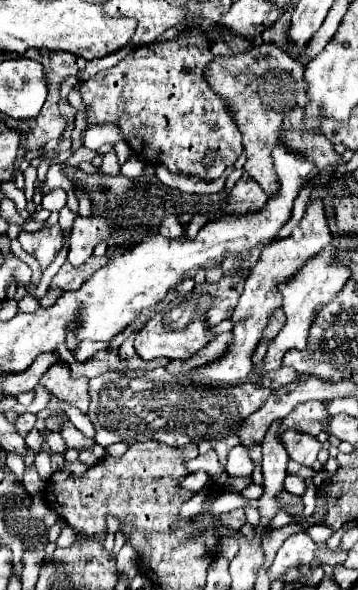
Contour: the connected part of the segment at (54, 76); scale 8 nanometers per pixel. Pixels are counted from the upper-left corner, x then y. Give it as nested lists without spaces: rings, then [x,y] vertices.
[[[29,49],[21,56],[43,64],[43,68],[47,70],[45,78],[47,78],[47,86],[49,88],[57,88],[61,84],[61,80],[65,80],[67,76],[75,76],[79,72],[79,68],[75,64],[75,56],[71,56],[69,52]]]

